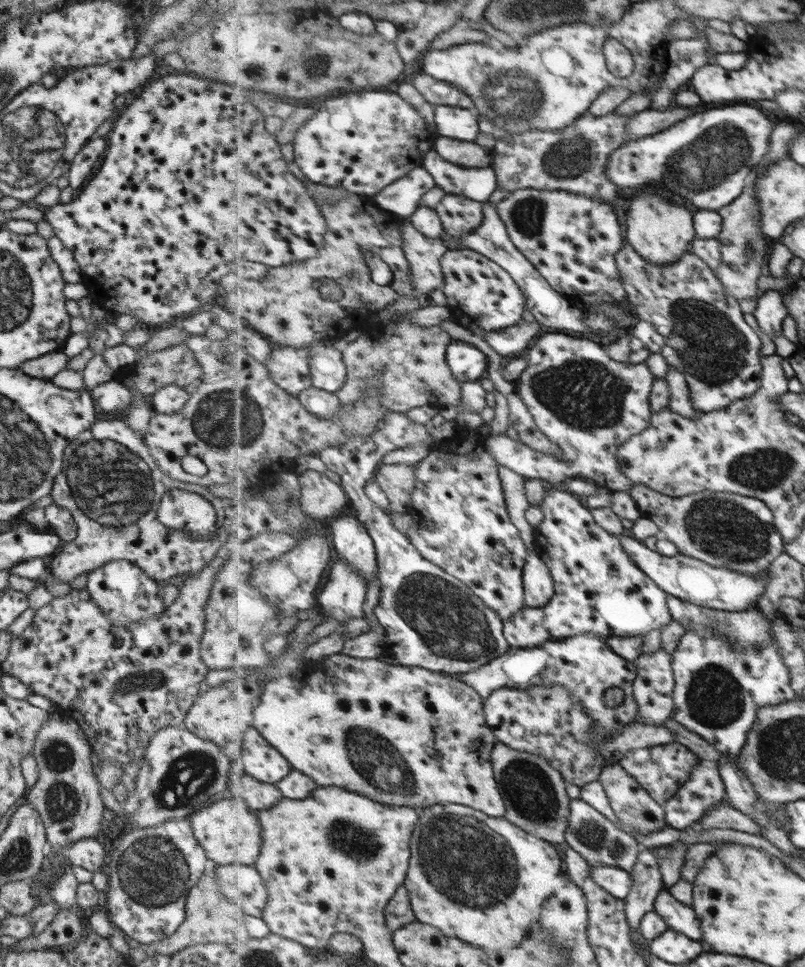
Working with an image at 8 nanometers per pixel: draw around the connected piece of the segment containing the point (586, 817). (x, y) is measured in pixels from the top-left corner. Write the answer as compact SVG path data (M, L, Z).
M580 799L572 800L570 826L566 834L565 848L579 851L579 854L582 854L590 866L617 867L627 870L629 873L633 872L642 851L642 847L633 835L619 829L599 810Z

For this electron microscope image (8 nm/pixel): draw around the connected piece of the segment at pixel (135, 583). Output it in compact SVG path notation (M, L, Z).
M110 560L86 573L85 589L91 601L113 626L158 616L165 608L161 602L161 588L137 565L128 560Z

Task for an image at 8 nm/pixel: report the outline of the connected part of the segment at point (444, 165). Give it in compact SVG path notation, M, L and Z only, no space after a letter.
M430 150L424 157L423 167L433 175L436 186L447 194L485 202L497 190L498 178L492 166L462 167Z

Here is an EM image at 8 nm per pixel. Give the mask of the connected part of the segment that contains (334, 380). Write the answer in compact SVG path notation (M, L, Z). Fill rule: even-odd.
M324 339L321 346L313 346L309 363L312 365L314 387L336 394L345 385L348 369L343 362L343 351L333 342Z

